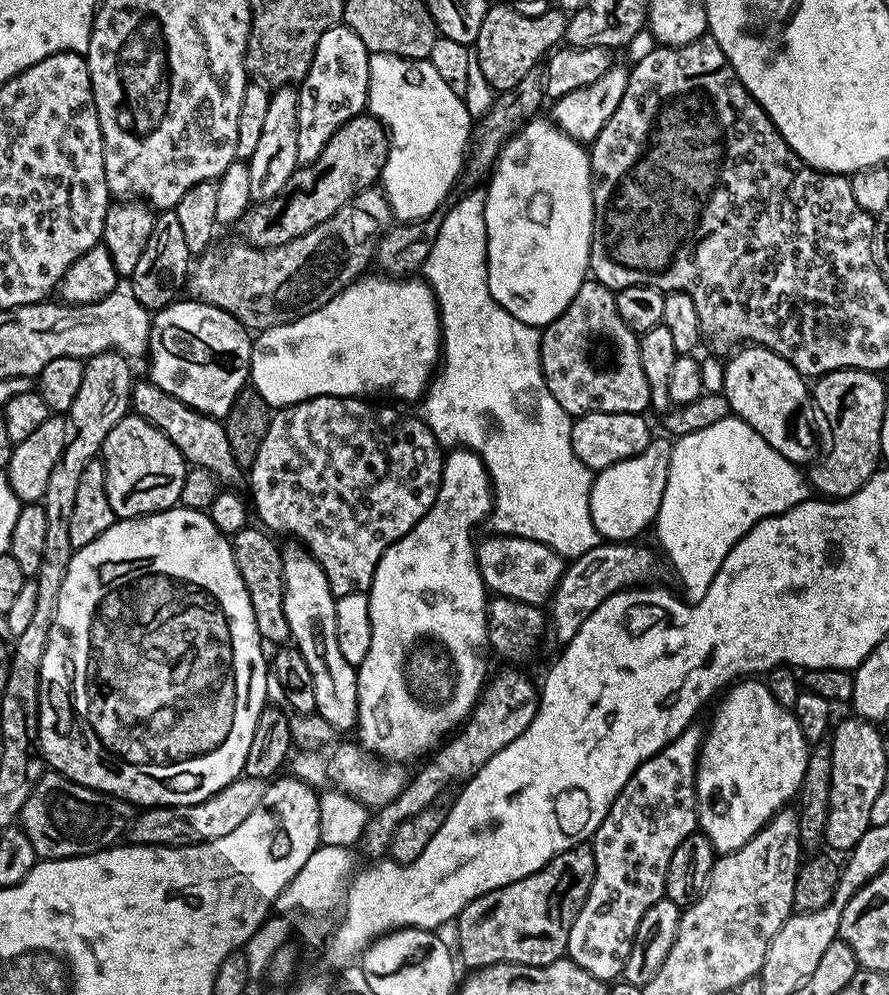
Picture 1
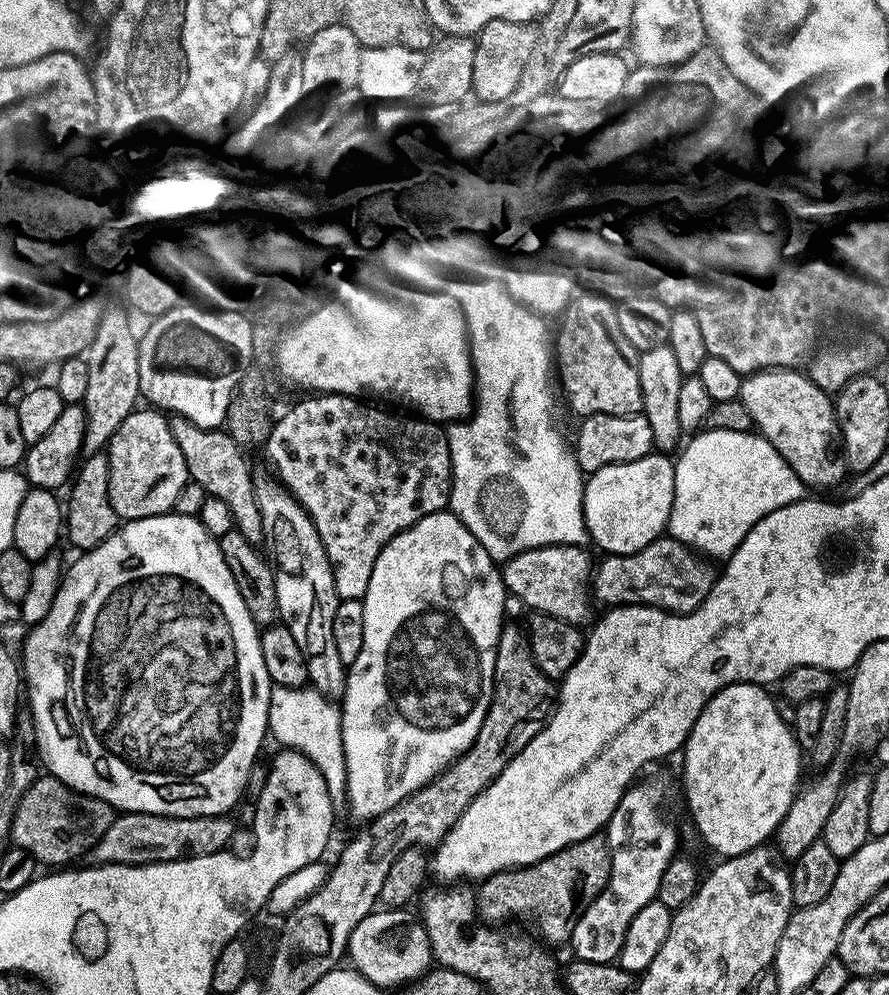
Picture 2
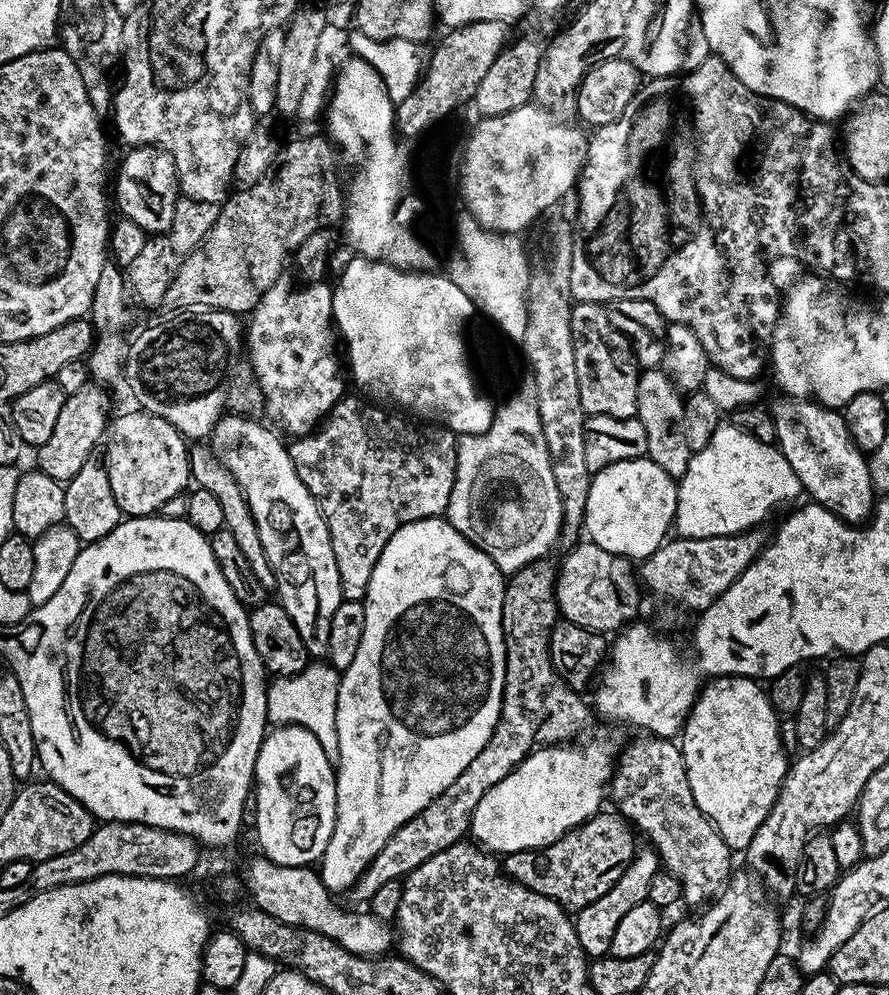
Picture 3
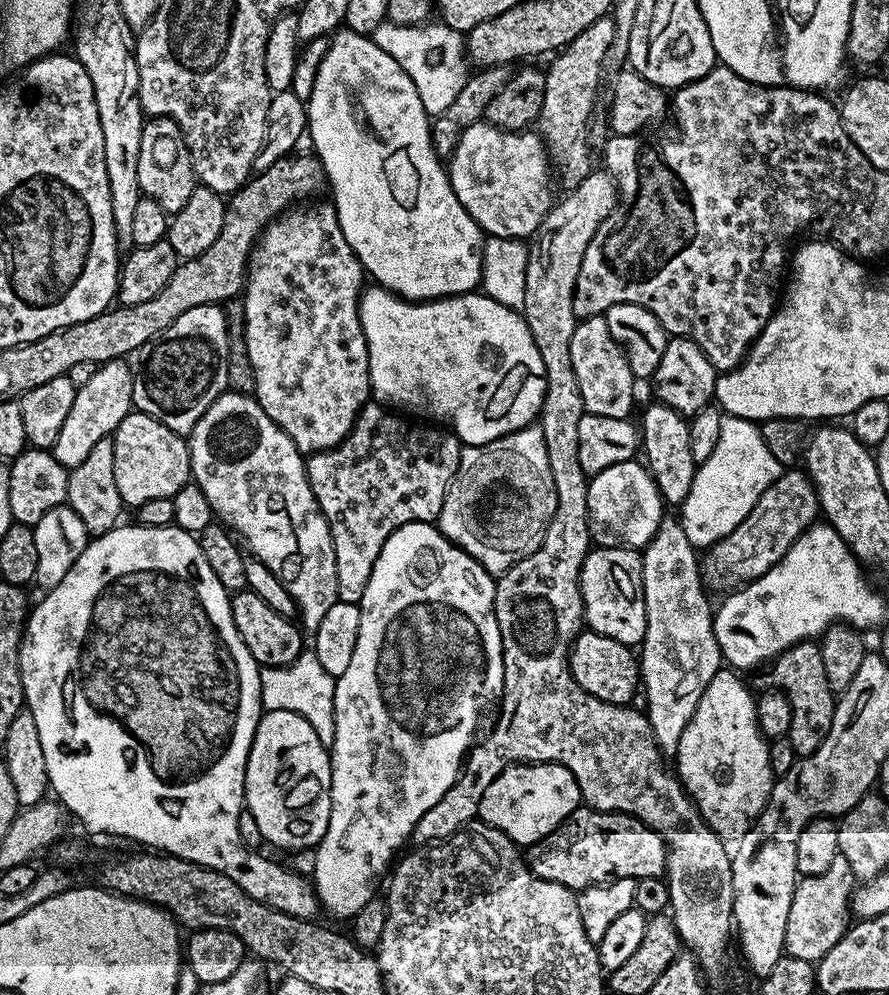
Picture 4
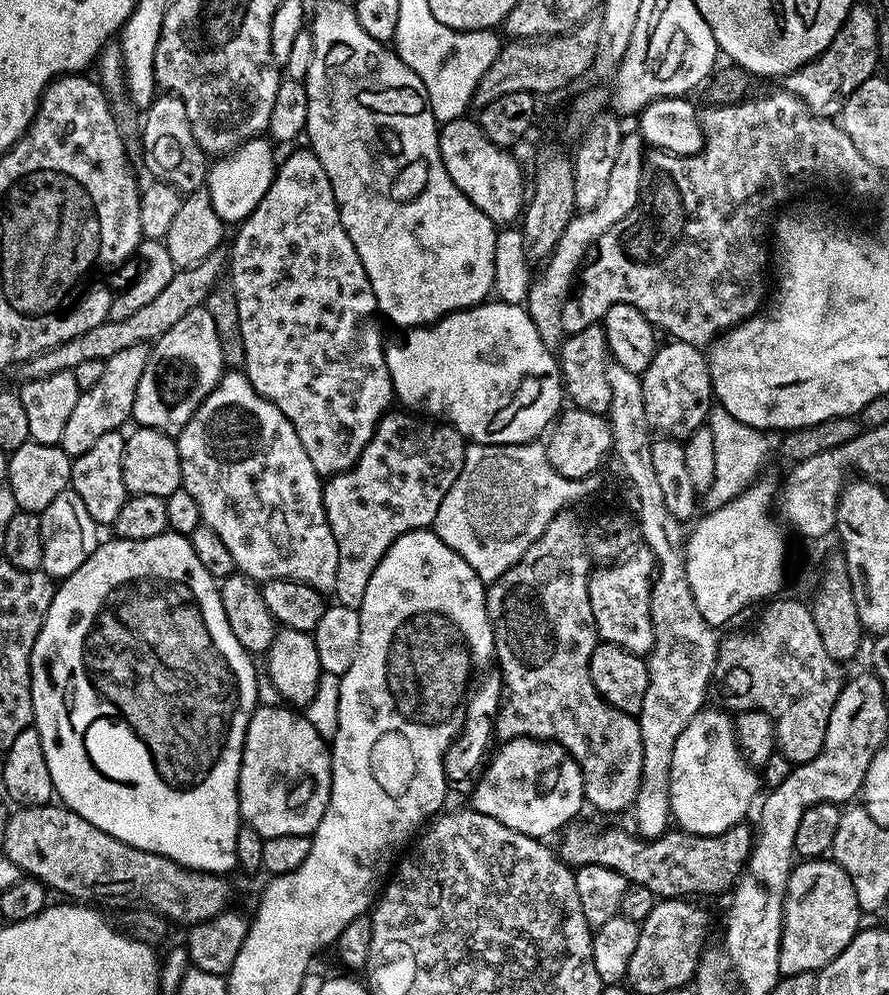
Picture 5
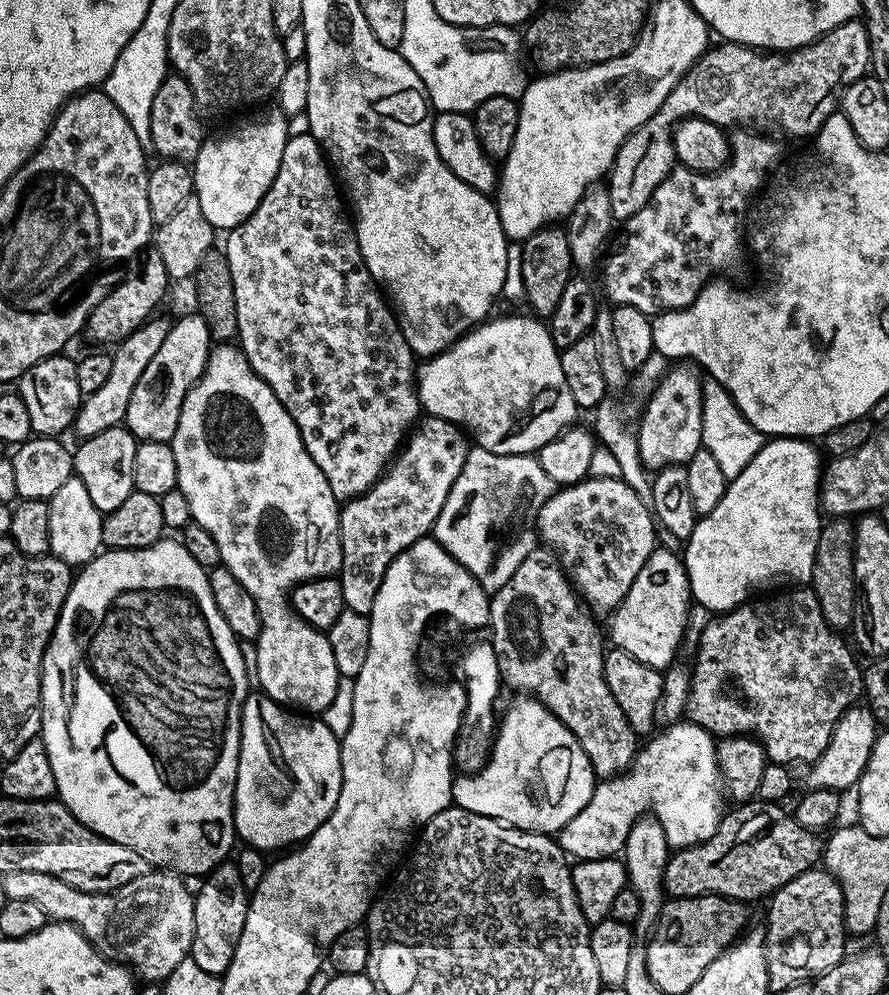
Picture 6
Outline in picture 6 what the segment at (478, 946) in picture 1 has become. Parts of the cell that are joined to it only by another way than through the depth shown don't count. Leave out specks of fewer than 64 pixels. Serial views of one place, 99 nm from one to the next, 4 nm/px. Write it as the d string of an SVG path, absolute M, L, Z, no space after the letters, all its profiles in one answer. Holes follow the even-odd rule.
M756 798L737 808L740 808L737 812L725 811L721 815L720 824L709 840L669 855L664 871L664 891L669 897L725 896L741 902L763 901L821 859L821 837L798 826L795 815L787 816L779 803L765 803Z

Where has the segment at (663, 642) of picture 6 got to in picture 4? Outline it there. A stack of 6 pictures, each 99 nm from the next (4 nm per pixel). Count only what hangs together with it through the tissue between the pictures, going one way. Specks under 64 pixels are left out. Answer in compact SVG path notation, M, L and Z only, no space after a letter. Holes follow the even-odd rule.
M593 547L580 571L584 619L591 631L629 646L640 646L646 634L641 553L630 547Z

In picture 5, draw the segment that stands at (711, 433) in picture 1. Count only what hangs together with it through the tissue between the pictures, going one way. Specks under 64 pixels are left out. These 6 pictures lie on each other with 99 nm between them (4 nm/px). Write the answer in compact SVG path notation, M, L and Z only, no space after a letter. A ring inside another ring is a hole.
M719 406L709 412L706 426L714 434L714 482L706 493L707 507L713 510L738 498L751 484L756 483L768 460L768 444L764 441L765 433L761 429L738 422L734 414Z

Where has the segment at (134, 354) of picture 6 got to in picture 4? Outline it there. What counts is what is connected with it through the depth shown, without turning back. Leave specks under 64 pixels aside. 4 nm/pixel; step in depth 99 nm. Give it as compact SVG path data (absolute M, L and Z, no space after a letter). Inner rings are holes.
M108 360L99 365L90 378L90 382L79 385L76 389L74 406L70 406L70 414L66 414L66 422L62 422L62 430L58 430L58 442L54 442L51 454L62 462L62 466L72 469L83 462L90 454L90 449L103 440L109 439L116 427L133 411L132 403L132 366L124 360Z

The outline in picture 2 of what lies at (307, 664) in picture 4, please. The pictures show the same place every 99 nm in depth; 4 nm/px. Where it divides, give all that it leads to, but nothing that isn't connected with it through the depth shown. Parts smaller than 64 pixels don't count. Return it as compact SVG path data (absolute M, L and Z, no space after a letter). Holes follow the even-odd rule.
M273 687L268 707L268 731L285 749L300 752L318 766L332 799L333 809L345 807L348 799L346 786L346 754L342 746L342 722L339 707L314 687Z

